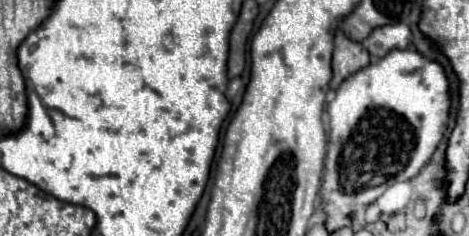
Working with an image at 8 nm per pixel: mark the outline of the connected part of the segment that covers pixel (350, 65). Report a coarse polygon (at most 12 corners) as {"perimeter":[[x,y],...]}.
{"perimeter":[[338,30],[334,38],[336,90],[348,76],[370,64],[368,50]]}

